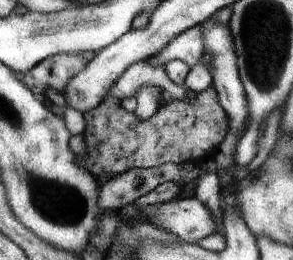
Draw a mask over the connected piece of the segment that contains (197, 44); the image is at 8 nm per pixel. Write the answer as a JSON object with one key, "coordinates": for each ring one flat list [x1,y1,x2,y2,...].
{"coordinates":[[201,25,193,26,181,35,177,35,165,49,161,49,155,57,149,57,149,65,162,66,169,60,181,60,192,69,200,62,204,53]]}

